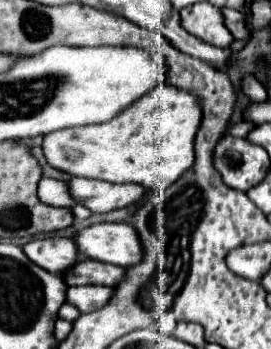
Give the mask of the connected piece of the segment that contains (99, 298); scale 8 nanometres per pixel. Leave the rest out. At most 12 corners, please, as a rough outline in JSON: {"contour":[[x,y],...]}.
{"contour":[[70,287],[68,301],[82,313],[102,309],[112,287]]}

